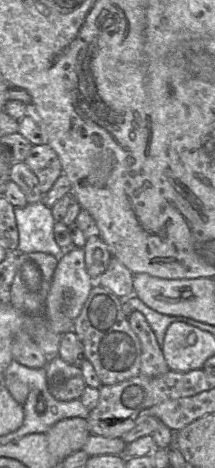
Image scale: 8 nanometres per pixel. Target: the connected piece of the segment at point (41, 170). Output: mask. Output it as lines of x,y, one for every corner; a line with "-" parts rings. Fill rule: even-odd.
33,145
24,163
37,176
39,189
44,195
63,174
56,152
49,145

